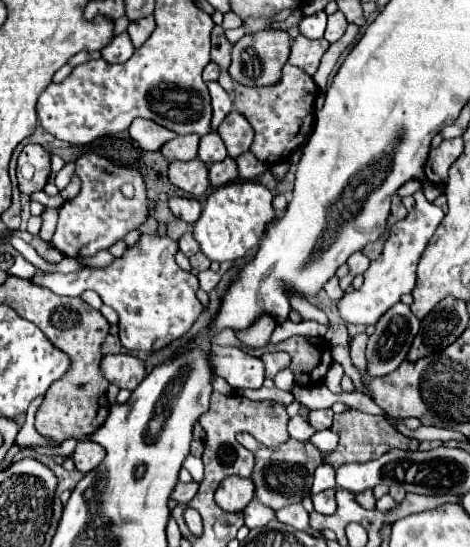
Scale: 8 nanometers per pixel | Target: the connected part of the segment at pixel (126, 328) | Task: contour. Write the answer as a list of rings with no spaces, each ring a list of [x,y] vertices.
[[[141,235],[141,241],[135,247],[129,247],[123,257],[115,259],[109,267],[103,269],[85,269],[79,273],[45,273],[41,269],[37,269],[37,273],[31,277],[31,281],[35,281],[35,285],[47,287],[57,295],[67,295],[67,297],[77,297],[87,289],[93,289],[105,305],[113,307],[119,315],[119,339],[121,345],[127,347],[129,351],[133,349],[141,349],[141,351],[157,351],[163,349],[165,345],[169,345],[171,341],[183,337],[189,327],[193,325],[193,321],[199,317],[199,313],[203,311],[203,305],[197,301],[195,297],[195,289],[199,287],[197,277],[191,275],[189,271],[183,271],[177,263],[175,263],[175,253],[177,253],[177,241],[169,239],[169,237],[161,237],[161,235]]]

